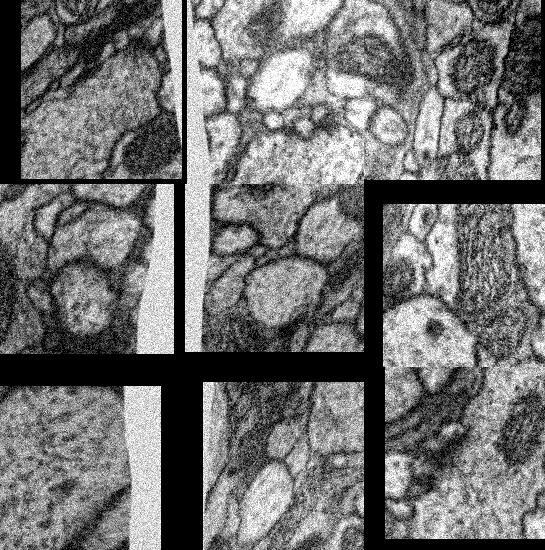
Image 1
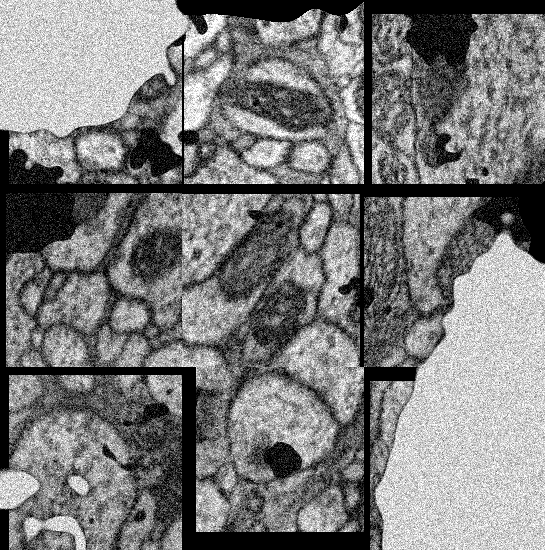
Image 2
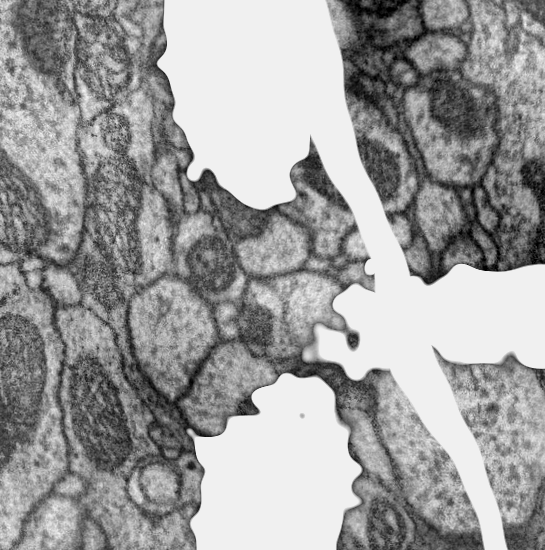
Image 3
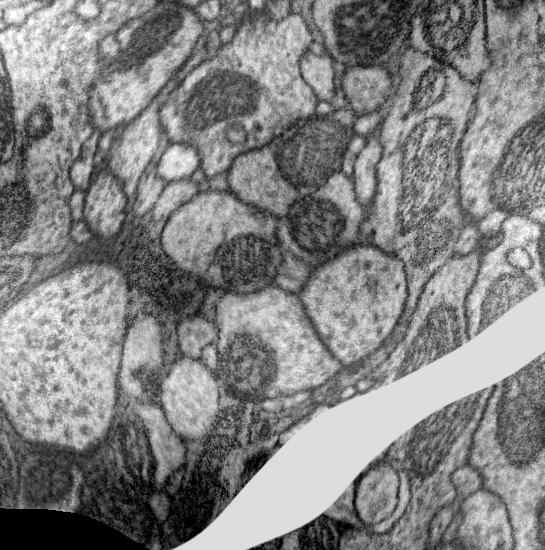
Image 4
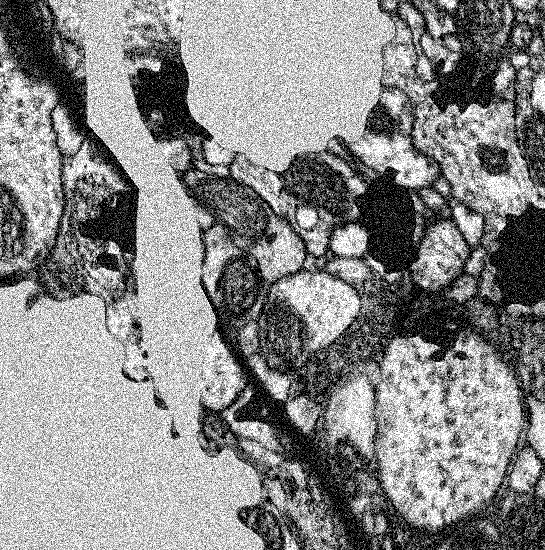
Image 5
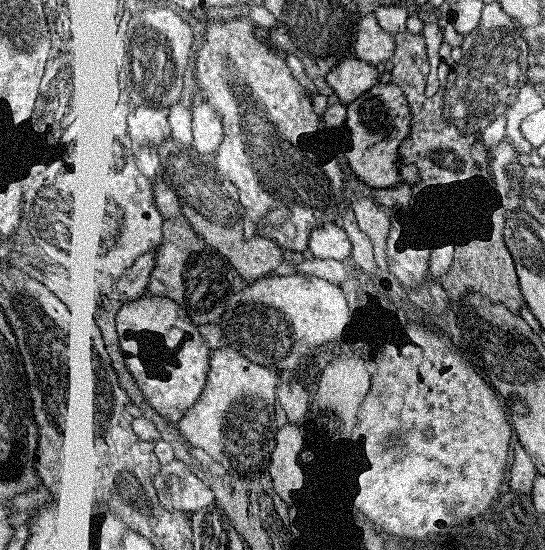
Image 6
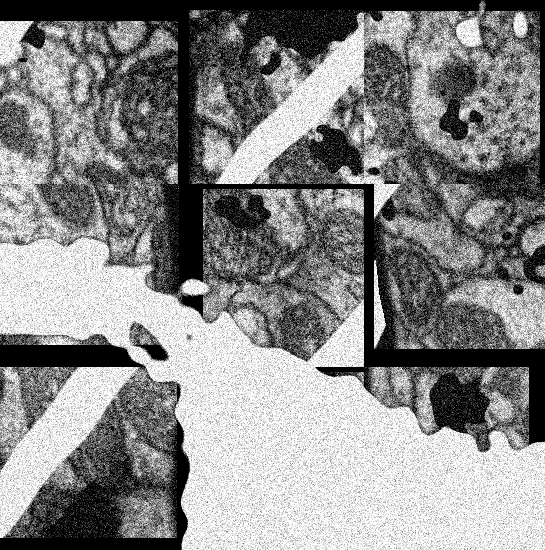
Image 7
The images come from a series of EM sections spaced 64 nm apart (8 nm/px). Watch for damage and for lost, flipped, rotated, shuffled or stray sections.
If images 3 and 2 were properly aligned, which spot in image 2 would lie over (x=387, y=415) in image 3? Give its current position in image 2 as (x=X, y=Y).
(x=123, y=482)

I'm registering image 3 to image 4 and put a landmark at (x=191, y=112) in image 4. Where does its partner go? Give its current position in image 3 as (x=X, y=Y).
(x=386, y=185)

